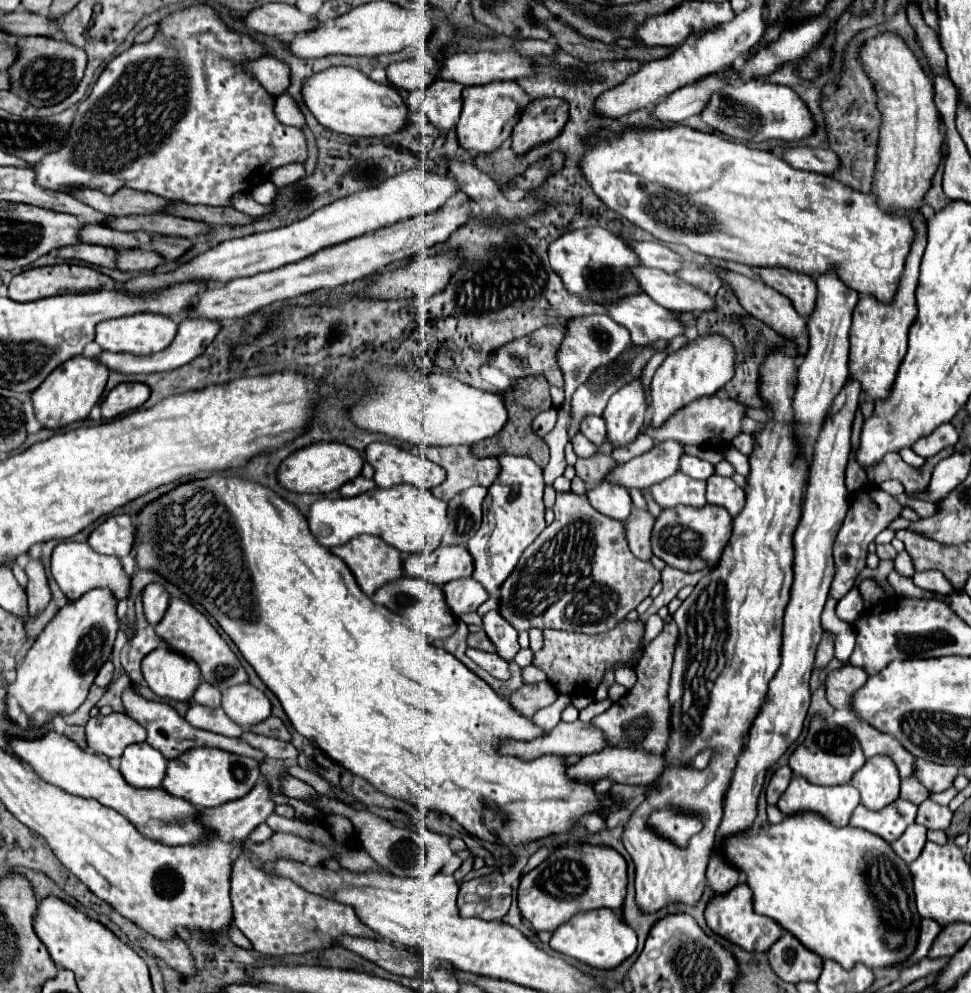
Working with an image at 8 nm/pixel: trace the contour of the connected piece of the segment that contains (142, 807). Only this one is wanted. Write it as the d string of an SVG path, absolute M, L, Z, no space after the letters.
M50 730L34 740L8 736L8 744L14 750L14 754L22 762L26 762L44 782L62 788L68 794L94 798L100 804L118 810L144 836L152 840L160 840L162 844L168 844L168 846L216 840L216 834L212 834L210 828L202 820L202 810L198 810L194 804L188 804L188 800L176 798L162 788L132 788L124 780L124 776L120 776L120 772L112 768L106 756L82 750L74 740L66 738L64 734Z

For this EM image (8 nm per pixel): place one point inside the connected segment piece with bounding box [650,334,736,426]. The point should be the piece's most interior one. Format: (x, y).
(703, 366)

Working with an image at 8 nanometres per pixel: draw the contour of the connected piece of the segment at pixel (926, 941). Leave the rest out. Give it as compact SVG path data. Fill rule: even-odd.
M922 920L920 942L918 942L916 952L912 954L912 958L910 958L906 964L902 964L902 966L894 966L894 968L902 970L902 968L906 968L906 966L910 966L910 964L914 964L914 962L918 962L918 960L922 960L922 958L928 954L930 946L932 946L932 942L936 940L936 936L940 934L940 930L942 930L942 926L940 926L940 924L934 924L934 920Z

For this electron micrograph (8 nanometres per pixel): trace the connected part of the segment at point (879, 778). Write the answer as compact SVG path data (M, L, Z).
M874 756L856 772L852 786L858 788L862 804L868 810L880 810L898 798L900 776L888 756Z

